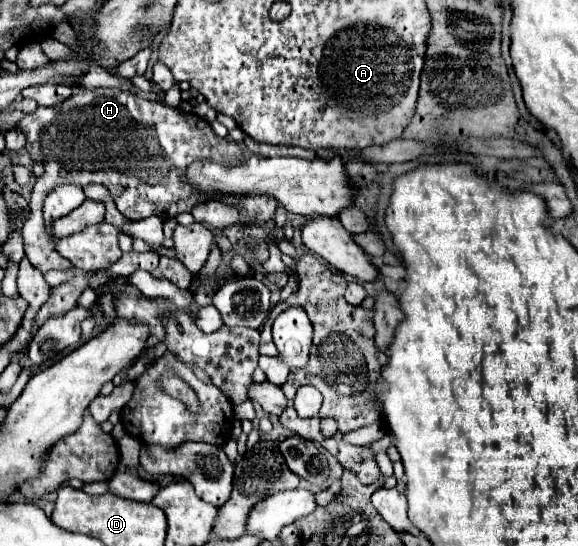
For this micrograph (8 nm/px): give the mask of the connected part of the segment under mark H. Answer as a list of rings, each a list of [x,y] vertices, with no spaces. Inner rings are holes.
[[[76,89],[72,97],[68,97],[64,103],[54,107],[38,107],[34,113],[24,117],[18,127],[24,129],[26,135],[26,151],[30,157],[44,165],[44,175],[36,179],[32,199],[30,199],[30,215],[24,221],[22,227],[22,239],[24,239],[24,251],[30,263],[46,273],[50,269],[68,271],[72,263],[64,257],[60,257],[54,249],[54,243],[44,233],[44,217],[42,217],[42,203],[46,195],[64,183],[74,183],[80,187],[86,187],[90,183],[104,185],[118,211],[132,221],[146,219],[150,215],[158,215],[162,219],[172,219],[178,213],[188,211],[188,205],[192,207],[198,203],[198,189],[194,189],[188,181],[180,179],[186,177],[186,169],[192,165],[192,161],[200,159],[214,159],[216,163],[222,163],[226,157],[232,157],[236,149],[240,149],[234,141],[216,137],[210,123],[194,113],[184,113],[172,107],[166,107],[162,103],[148,101],[132,91],[120,91],[120,89]]]

